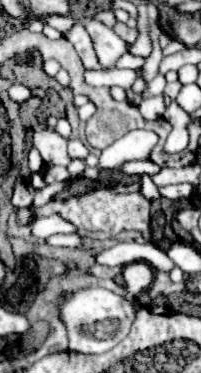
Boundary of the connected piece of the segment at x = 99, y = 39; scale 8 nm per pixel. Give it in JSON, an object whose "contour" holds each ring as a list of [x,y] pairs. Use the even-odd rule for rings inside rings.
{"contour":[[[93,16],[91,18],[85,18],[83,20],[83,26],[85,26],[87,34],[93,40],[93,46],[95,46],[95,52],[97,52],[99,62],[103,64],[103,68],[111,70],[113,64],[117,62],[117,58],[127,52],[125,42],[111,28],[107,28],[103,22],[95,20]]]}

